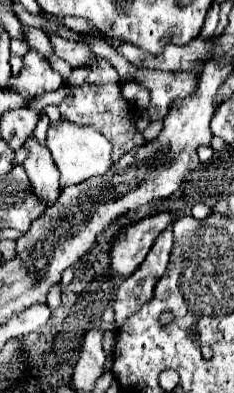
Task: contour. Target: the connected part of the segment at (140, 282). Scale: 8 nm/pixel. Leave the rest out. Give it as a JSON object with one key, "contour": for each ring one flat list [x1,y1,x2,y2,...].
{"contour":[[167,227,155,239,155,245,151,247,147,259,139,265,135,275,129,275,119,285,117,299,113,303,117,327,123,325,123,319,131,311,139,309,145,303,145,299,151,297,151,291,153,291,155,283,161,279,161,275,165,273,165,269,169,265,171,249,173,249,173,231,171,231,171,227]]}

